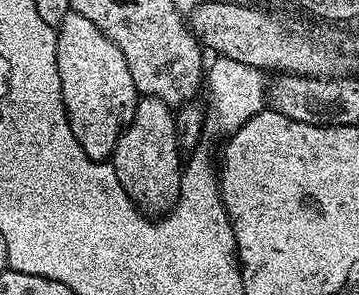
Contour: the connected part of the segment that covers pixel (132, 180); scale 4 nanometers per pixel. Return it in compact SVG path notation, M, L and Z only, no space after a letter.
M139 97L134 118L120 136L112 155L116 180L138 205L139 210L151 216L170 213L180 196L180 180L184 165L177 142L175 111L159 98Z

